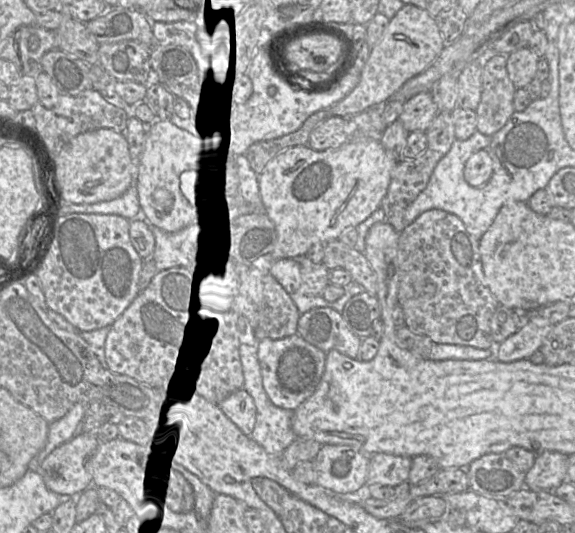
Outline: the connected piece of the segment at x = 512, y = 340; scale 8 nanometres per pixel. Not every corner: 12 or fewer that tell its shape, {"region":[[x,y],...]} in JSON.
{"region":[[531,315],[499,344],[501,362],[528,359],[552,326]]}

